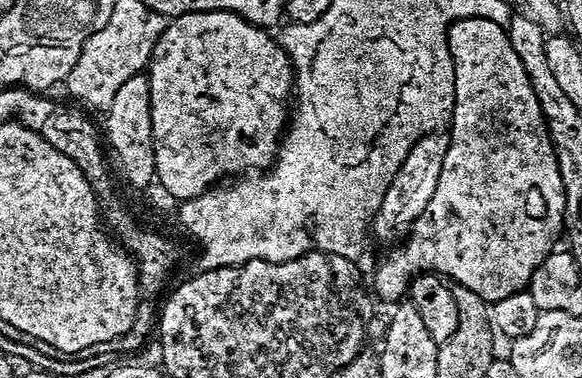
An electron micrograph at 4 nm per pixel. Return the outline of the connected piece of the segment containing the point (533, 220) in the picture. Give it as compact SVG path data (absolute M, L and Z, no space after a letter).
M470 17L455 21L447 32L449 43L449 55L453 59L455 68L455 105L449 114L449 136L445 159L441 163L441 175L437 179L437 187L433 187L433 197L421 211L416 221L412 221L409 232L406 234L407 242L391 249L379 261L375 269L375 289L385 300L395 303L406 294L407 287L412 277L418 277L420 273L437 273L448 282L464 285L490 303L497 299L505 299L509 295L520 292L526 286L528 278L539 265L539 262L552 252L551 236L560 232L563 224L563 212L565 211L565 187L561 183L561 171L557 167L557 155L551 142L551 136L547 130L545 119L541 115L541 103L537 103L537 95L533 95L533 87L529 83L529 75L525 75L525 67L521 67L521 59L517 59L517 51L513 51L513 43L509 43L506 28L493 19L484 17Z

